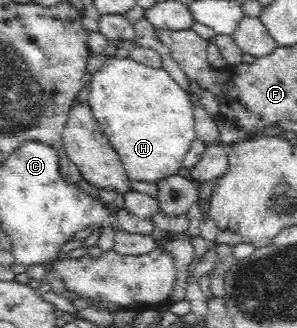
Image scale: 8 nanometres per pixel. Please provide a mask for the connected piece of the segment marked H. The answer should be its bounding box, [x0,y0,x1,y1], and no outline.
[87,55,197,183]

